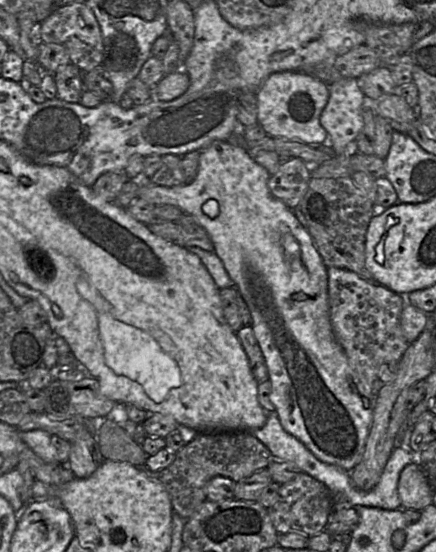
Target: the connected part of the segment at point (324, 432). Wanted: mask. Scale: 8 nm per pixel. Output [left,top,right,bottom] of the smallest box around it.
[138,140,377,472]

